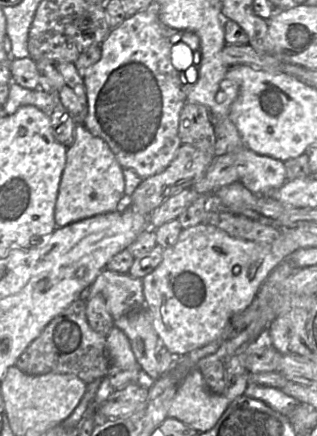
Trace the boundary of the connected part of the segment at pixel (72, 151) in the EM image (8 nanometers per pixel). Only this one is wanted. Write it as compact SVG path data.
M83 124L75 127L75 139L67 148L66 164L55 205L55 223L64 227L99 214L115 211L125 201L123 167L101 138L94 136Z

